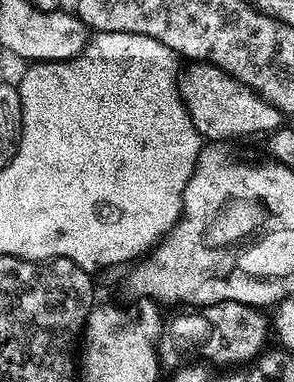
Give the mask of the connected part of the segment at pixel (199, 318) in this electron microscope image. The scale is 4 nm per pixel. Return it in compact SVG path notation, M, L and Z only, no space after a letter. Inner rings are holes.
M217 302L214 306L199 306L187 309L178 318L182 325L182 346L195 350L195 355L214 364L230 366L246 364L258 357L267 345L268 320L259 309L239 302ZM203 354L203 355L202 355ZM224 362L224 363L222 363Z

